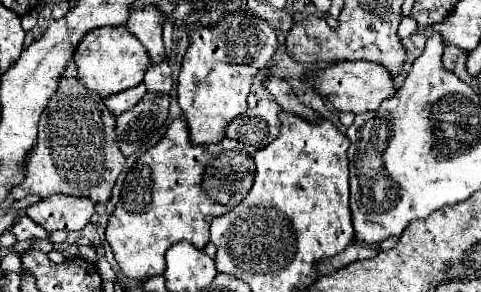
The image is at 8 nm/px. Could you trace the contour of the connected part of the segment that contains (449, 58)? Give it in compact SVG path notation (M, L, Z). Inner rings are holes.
M453 45L445 47L445 53L443 53L443 67L445 67L447 71L453 71L453 67L455 67L455 55L461 55L461 53L463 53L463 51L457 49L457 47L453 47Z

